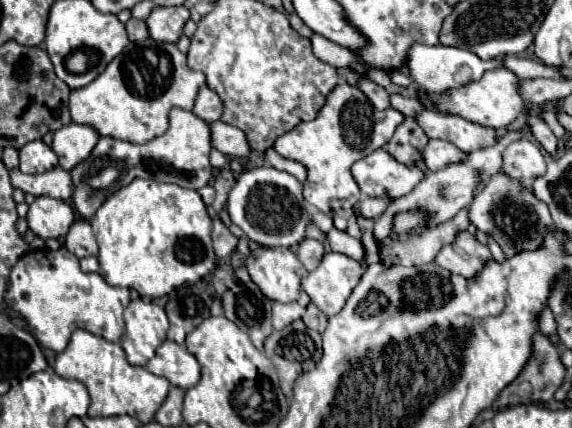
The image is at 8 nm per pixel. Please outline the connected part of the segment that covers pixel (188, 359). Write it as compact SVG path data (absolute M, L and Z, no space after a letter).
M163 341L155 357L147 363L147 371L165 377L173 387L191 389L197 385L201 373L197 359L181 345L173 341Z

